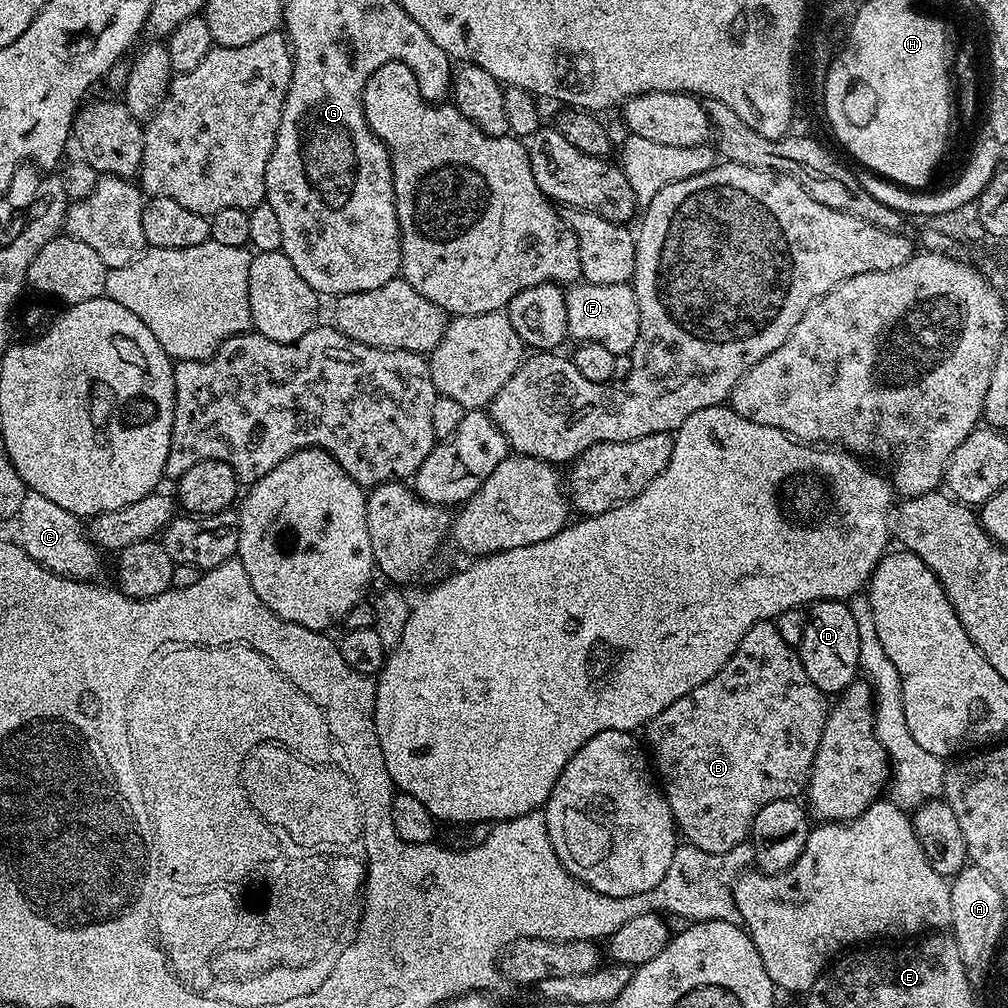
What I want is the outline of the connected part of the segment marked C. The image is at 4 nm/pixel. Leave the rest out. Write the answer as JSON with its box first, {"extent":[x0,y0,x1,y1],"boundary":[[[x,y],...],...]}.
{"extent":[18,491,102,582],"boundary":[[[25,491],[22,510],[18,517],[19,524],[18,543],[30,558],[34,558],[34,562],[38,562],[54,574],[71,580],[92,582],[97,579],[102,552],[93,544],[85,521],[81,517],[70,514],[70,510],[62,510],[62,506],[50,502],[50,498],[42,498],[42,494]]]}

